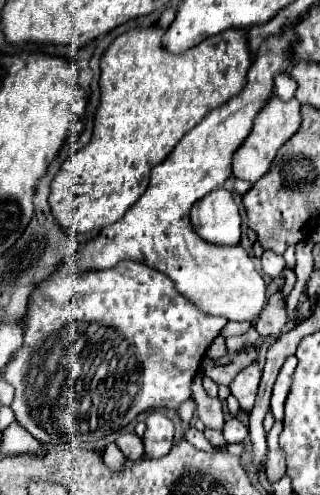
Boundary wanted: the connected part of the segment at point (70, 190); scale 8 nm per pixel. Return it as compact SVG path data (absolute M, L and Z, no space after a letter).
M145 26L131 28L117 36L101 58L101 106L95 116L91 142L66 159L59 174L51 182L49 204L55 220L67 232L91 232L111 226L141 198L149 186L149 170L167 158L181 136L195 128L211 110L223 106L229 98L237 96L247 82L253 54L245 30L229 28L217 36L203 40L183 54L171 54L163 48L167 28Z

